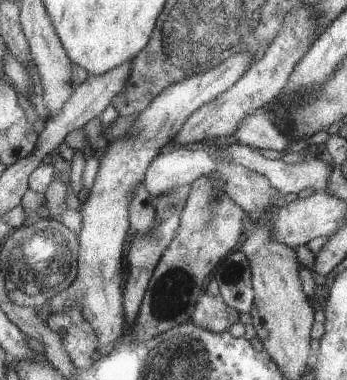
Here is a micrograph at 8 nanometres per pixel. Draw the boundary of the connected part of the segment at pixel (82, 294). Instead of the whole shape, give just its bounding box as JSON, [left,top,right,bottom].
[48,54,252,346]

